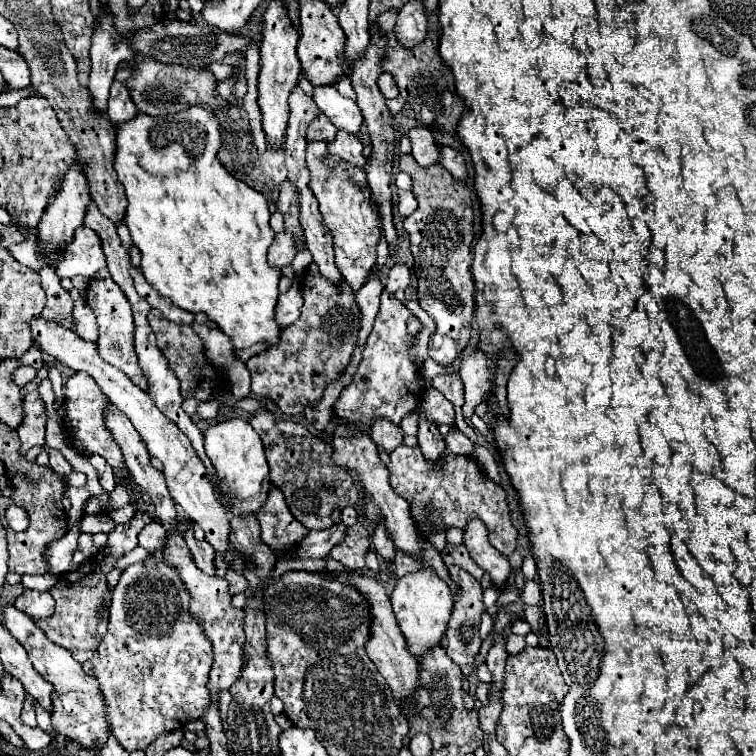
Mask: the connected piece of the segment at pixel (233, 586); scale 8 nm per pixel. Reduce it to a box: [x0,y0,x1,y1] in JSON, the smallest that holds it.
[226,572,248,596]

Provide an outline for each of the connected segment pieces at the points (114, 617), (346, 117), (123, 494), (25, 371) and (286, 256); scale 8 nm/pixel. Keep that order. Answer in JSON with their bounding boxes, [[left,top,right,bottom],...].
[[82,548,212,752],[314,86,362,134],[108,486,130,508],[12,366,36,386],[268,230,296,268]]

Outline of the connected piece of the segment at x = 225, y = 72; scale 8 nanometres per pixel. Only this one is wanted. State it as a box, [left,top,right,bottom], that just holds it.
[206,62,234,80]

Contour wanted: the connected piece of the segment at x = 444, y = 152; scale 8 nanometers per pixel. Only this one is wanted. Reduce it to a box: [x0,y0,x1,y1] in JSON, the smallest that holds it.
[440,146,468,182]

